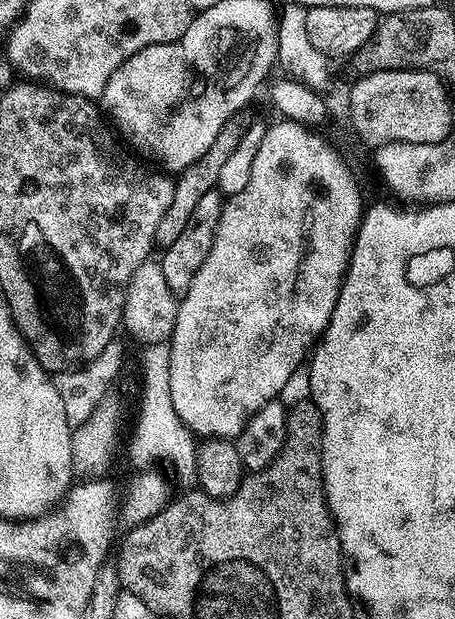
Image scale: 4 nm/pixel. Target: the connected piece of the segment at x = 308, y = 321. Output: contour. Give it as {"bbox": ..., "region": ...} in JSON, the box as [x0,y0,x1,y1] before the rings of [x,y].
{"bbox":[165,119,365,438],"region":[[[279,119],[276,125],[268,124],[264,128],[261,147],[257,147],[257,155],[253,155],[253,171],[249,171],[249,183],[245,183],[241,191],[230,194],[224,200],[209,253],[205,255],[205,263],[199,268],[197,275],[193,275],[189,291],[178,298],[179,310],[169,342],[171,350],[168,353],[166,351],[165,360],[173,407],[180,416],[181,423],[191,430],[192,434],[204,438],[238,437],[248,417],[265,403],[276,400],[282,394],[289,375],[300,372],[302,365],[299,364],[302,361],[304,364],[308,360],[309,354],[331,322],[333,307],[337,307],[343,277],[347,274],[347,265],[351,262],[351,248],[355,245],[355,236],[359,233],[359,223],[363,220],[365,204],[363,205],[363,197],[359,194],[359,185],[355,182],[350,167],[343,162],[342,155],[315,132],[314,128],[286,119]]]}

